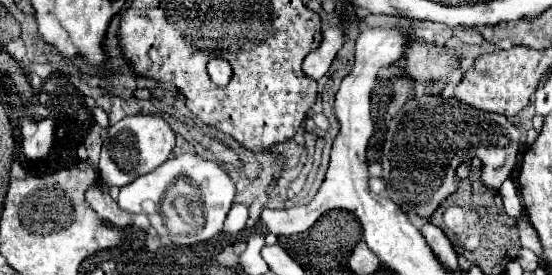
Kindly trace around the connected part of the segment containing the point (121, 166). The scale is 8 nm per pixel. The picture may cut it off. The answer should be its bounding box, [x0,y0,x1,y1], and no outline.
[99,114,175,186]

